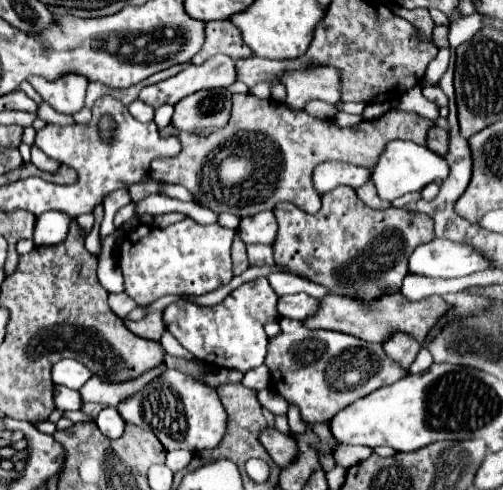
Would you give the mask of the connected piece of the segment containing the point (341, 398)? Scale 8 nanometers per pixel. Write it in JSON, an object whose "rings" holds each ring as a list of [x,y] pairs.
{"rings":[[[280,318],[282,332],[270,340],[266,366],[272,374],[272,386],[302,412],[304,422],[330,422],[334,414],[370,392],[394,384],[408,374],[384,350],[382,344],[368,344],[360,338],[330,332],[308,330],[302,322]]]}

